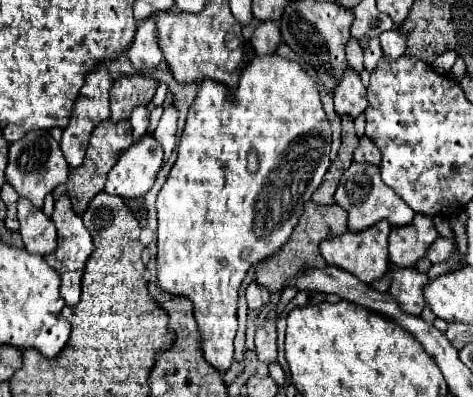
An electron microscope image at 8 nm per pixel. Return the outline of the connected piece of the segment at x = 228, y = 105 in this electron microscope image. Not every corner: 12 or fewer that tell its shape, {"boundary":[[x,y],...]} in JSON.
{"boundary":[[204,79],[158,193],[160,289],[234,361],[240,283],[324,181],[316,81]]}

